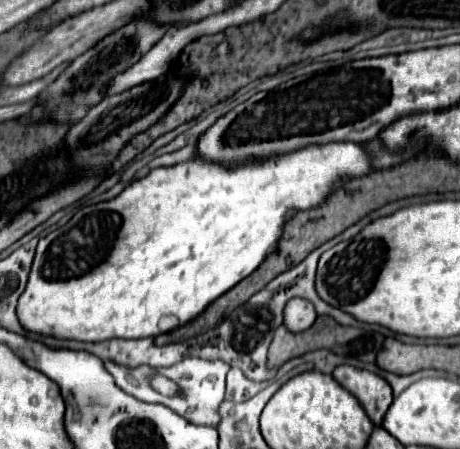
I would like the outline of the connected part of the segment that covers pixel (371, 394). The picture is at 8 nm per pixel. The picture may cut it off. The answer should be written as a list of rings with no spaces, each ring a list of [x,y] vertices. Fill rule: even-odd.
[[[338,366],[332,372],[332,376],[342,388],[346,388],[360,402],[372,424],[380,426],[392,404],[390,384],[378,374],[354,366]]]

